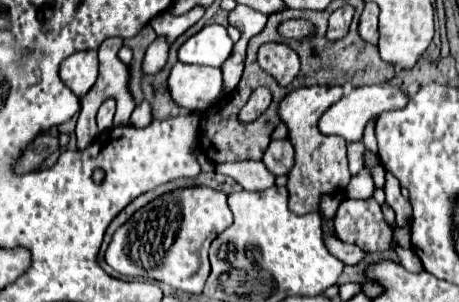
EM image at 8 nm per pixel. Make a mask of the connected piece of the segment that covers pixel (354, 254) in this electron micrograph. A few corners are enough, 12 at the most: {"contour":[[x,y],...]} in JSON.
{"contour":[[326,232],[324,244],[344,264],[358,264],[364,258],[358,246],[340,242]]}

